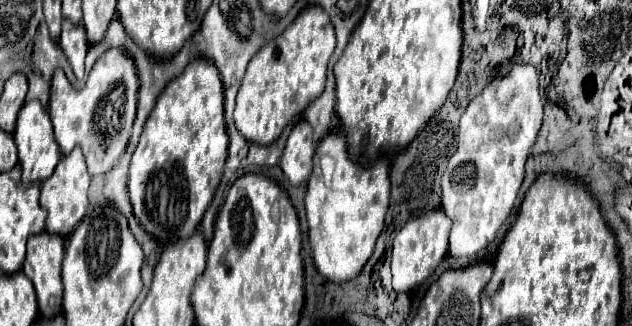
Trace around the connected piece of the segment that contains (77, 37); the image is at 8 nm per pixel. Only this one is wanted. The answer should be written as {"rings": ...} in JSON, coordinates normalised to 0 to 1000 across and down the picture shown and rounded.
{"rings":[[[101,61],[98,74],[98,110],[95,110],[95,147],[101,153],[117,227],[123,245],[133,239],[133,172],[142,147],[133,80],[117,80],[111,61]]]}

